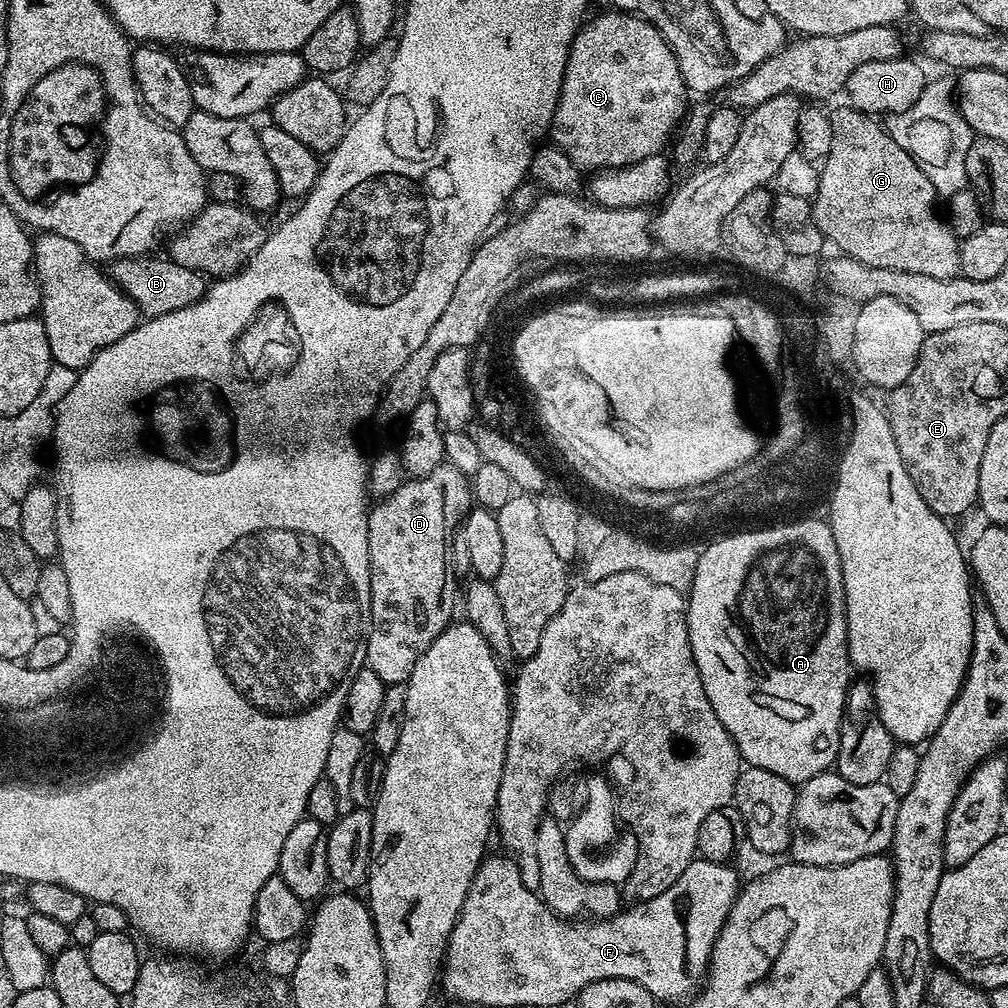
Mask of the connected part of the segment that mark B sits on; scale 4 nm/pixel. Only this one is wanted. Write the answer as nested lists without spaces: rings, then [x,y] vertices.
[[[140,254],[113,261],[108,269],[109,279],[131,297],[141,313],[148,318],[184,309],[199,301],[207,291],[207,281],[199,272],[176,264],[169,257]]]

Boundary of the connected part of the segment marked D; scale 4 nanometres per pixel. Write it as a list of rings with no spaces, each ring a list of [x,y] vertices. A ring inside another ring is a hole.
[[[441,462],[436,468],[430,470],[425,476],[417,476],[409,479],[401,484],[400,489],[393,496],[381,499],[379,502],[371,505],[368,513],[368,561],[370,562],[370,606],[367,611],[370,613],[370,627],[368,630],[368,659],[367,667],[374,670],[374,674],[378,674],[378,678],[382,678],[385,686],[389,684],[404,684],[408,677],[411,676],[413,670],[416,669],[416,663],[419,662],[420,656],[425,650],[438,639],[449,624],[453,623],[452,607],[458,604],[458,584],[452,580],[448,580],[448,556],[450,557],[450,537],[454,530],[452,527],[459,525],[464,517],[470,511],[470,480],[463,472],[459,472],[457,468],[450,463]]]

